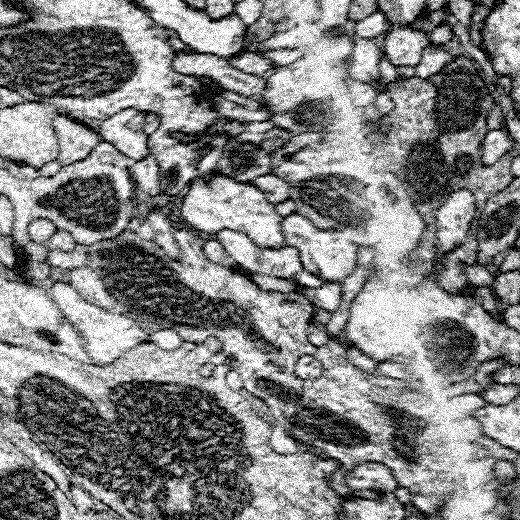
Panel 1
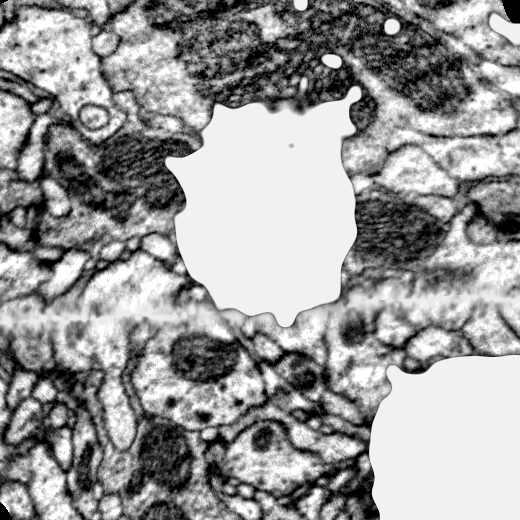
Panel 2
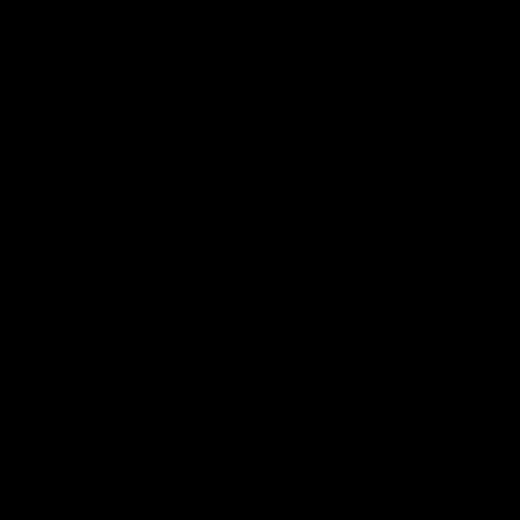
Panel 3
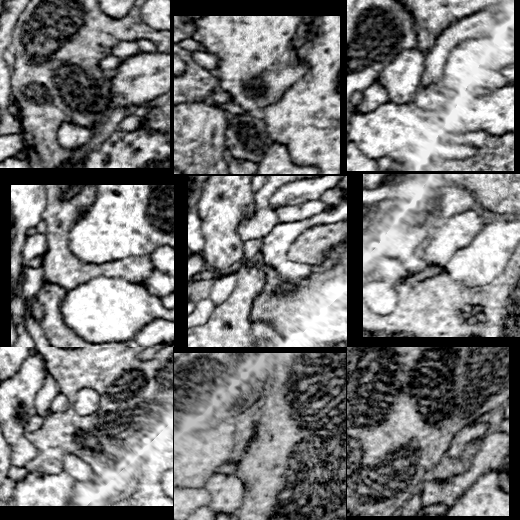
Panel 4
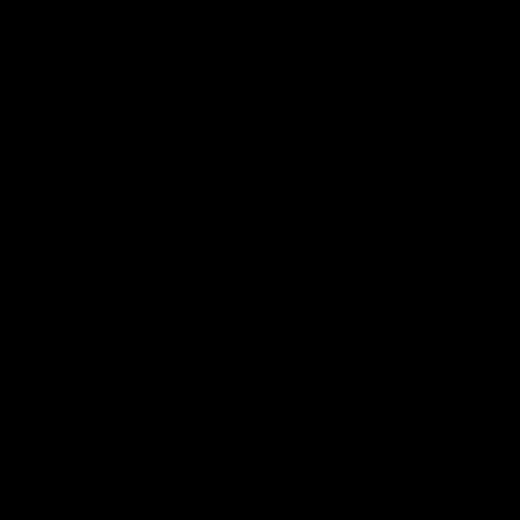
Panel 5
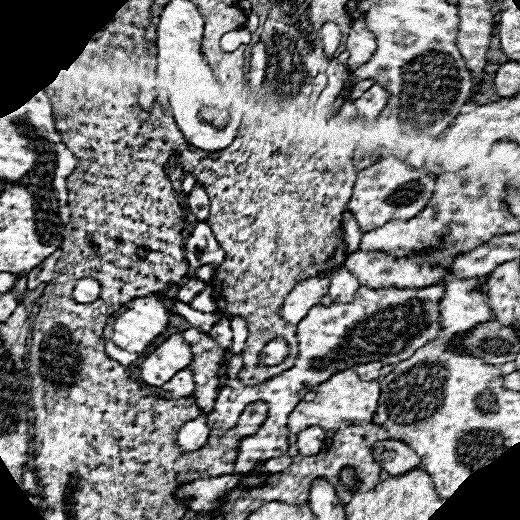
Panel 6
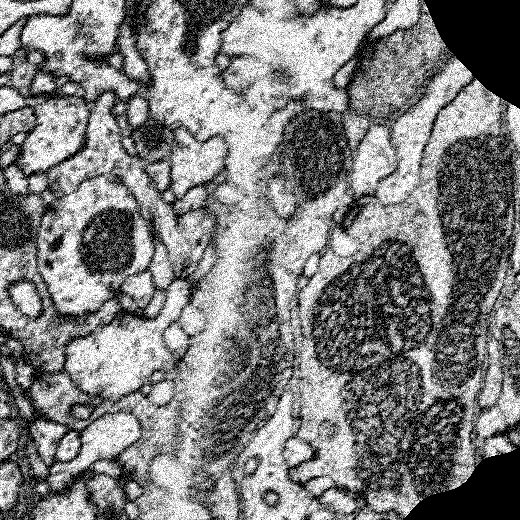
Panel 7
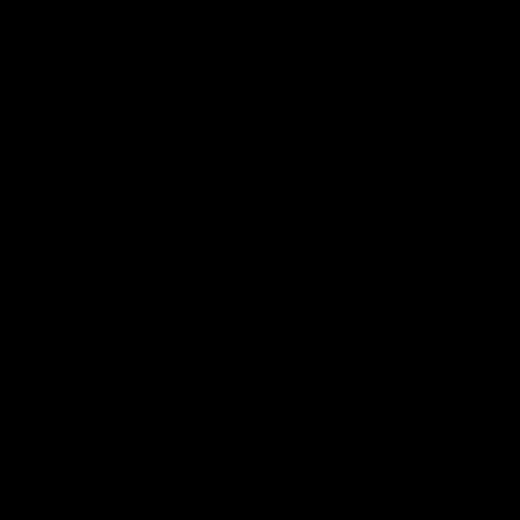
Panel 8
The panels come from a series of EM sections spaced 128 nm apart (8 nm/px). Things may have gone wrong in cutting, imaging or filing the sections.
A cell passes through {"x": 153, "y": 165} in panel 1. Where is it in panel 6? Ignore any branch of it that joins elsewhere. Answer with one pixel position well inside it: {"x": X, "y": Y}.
{"x": 329, "y": 510}

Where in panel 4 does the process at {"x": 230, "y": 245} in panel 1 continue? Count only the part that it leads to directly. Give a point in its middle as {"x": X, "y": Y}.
{"x": 192, "y": 137}

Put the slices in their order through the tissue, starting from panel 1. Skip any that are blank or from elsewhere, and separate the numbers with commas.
1, 2, 7, 4, 6

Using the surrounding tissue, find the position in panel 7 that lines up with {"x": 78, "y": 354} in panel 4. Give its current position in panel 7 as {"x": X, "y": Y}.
{"x": 130, "y": 436}

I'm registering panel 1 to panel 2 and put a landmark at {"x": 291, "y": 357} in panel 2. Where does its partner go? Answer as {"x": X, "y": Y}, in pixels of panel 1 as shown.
{"x": 242, "y": 166}

